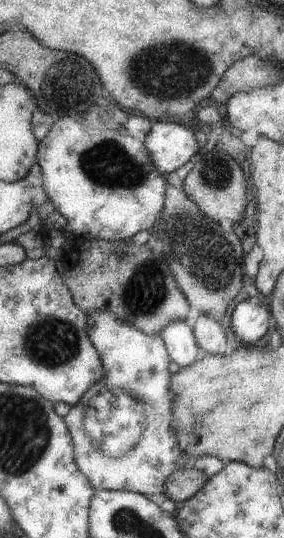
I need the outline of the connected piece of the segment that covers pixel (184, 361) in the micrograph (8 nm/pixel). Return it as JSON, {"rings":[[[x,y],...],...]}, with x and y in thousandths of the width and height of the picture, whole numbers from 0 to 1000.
{"rings":[[[613,593],[556,617],[592,649],[595,667],[630,682],[651,682],[704,662],[676,615],[648,593]]]}

